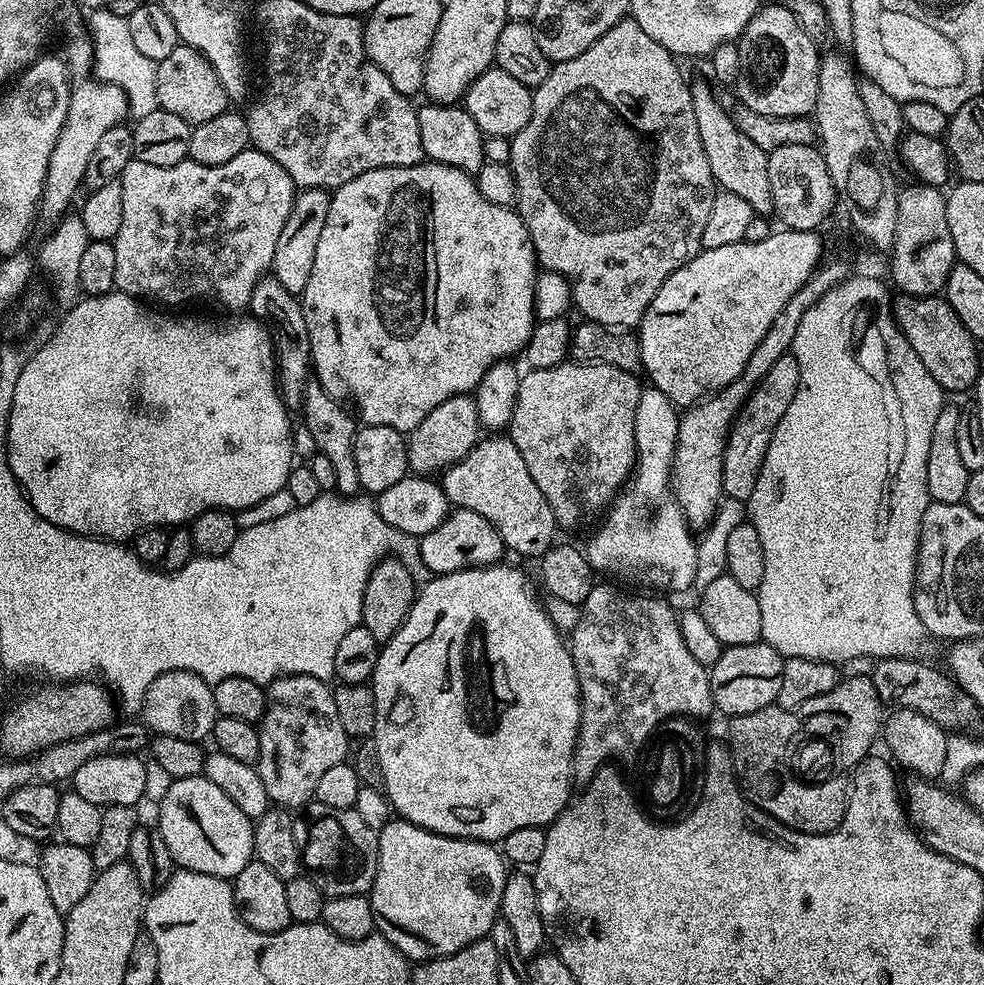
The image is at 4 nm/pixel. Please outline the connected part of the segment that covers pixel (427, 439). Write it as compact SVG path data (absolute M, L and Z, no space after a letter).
M475 395L446 398L446 402L442 402L442 406L434 406L434 410L430 410L430 414L426 414L426 418L422 418L422 422L418 422L418 426L407 437L409 469L426 477L443 473L444 469L466 458L481 436Z

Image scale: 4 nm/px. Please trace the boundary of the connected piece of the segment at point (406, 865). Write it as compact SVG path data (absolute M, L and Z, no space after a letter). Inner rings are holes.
M399 818L392 819L388 825L379 829L376 841L378 842L378 870L370 893L372 909L374 910L374 922L376 923L375 931L387 938L404 957L412 962L436 960L439 956L454 954L458 950L470 946L476 940L483 940L491 933L492 927L494 927L500 916L502 890L506 879L506 871L504 872L506 861L499 847L483 840L463 840L460 836L443 836Z

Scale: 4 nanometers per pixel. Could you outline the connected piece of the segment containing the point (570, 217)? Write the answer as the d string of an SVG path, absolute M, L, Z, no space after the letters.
M631 18L619 20L590 50L582 50L578 58L561 64L552 64L546 82L536 87L532 94L532 117L516 136L511 137L512 149L508 164L516 179L515 209L524 219L532 239L532 249L536 252L537 265L545 272L557 272L568 280L571 288L571 303L575 311L581 312L585 321L600 324L613 330L632 330L646 314L654 294L686 262L690 262L702 251L702 230L710 222L712 198L717 191L716 179L712 176L710 162L706 162L706 150L702 150L702 138L698 138L698 122L694 118L694 102L689 81L684 81L680 73L677 57L658 46L642 26Z

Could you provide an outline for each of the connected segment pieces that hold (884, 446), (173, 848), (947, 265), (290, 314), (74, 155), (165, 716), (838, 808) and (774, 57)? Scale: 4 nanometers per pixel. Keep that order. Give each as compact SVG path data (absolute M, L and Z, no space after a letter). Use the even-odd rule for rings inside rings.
M840 284L837 288L832 288L826 294L822 294L822 298L818 298L818 302L814 302L814 306L810 306L810 310L806 310L806 314L802 314L802 322L798 322L798 334L794 334L794 342L790 352L791 355L796 357L800 367L798 394L794 394L794 402L790 402L786 414L782 414L782 422L778 422L778 430L774 430L774 438L770 438L770 450L766 450L766 458L762 462L762 474L758 474L758 486L754 486L754 494L750 494L750 498L746 502L747 519L754 526L754 530L758 530L758 538L762 542L762 554L766 554L766 574L762 574L762 586L758 589L760 609L762 610L762 630L760 634L763 643L774 646L774 650L778 650L780 655L785 658L793 656L794 658L814 658L815 660L841 662L840 660L856 660L859 656L872 656L871 658L915 657L919 653L916 651L919 650L920 643L926 640L924 624L920 621L920 615L916 609L913 584L916 571L916 549L920 547L922 518L926 514L930 503L928 487L926 486L926 454L930 454L930 434L934 434L934 422L938 419L940 411L946 406L946 400L944 400L946 399L946 393L938 382L934 382L930 370L926 370L926 366L922 366L922 358L918 358L918 354L914 354L914 346L910 346L910 342L906 342L906 338L900 332L895 320L878 322L877 324L872 320L844 320L844 287Z
M203 774L172 780L160 800L158 833L181 869L234 878L252 863L253 821Z
M912 182L908 189L900 192L898 222L890 255L891 283L896 283L903 295L934 296L943 293L950 270L958 263L954 238L950 238L950 226L946 218L947 205L945 193L935 184Z
M265 274L254 288L250 312L264 325L267 331L272 346L274 379L285 408L299 409L304 403L304 391L310 383L310 373L313 371L312 351L308 341L303 303L297 297L292 296L282 286L282 282L278 282L276 276Z
M95 78L72 84L72 97L66 114L66 122L58 134L58 142L54 146L54 154L48 163L48 177L44 183L42 212L48 216L60 218L69 211L68 203L72 195L84 183L86 162L94 155L98 141L106 135L106 130L114 130L114 126L125 123L129 115L128 99L118 86L102 84Z
M164 672L146 690L142 720L153 733L170 738L204 742L211 737L217 718L212 685L192 672Z
M867 675L852 676L841 679L838 686L834 686L834 690L830 690L830 694L822 694L818 698L810 698L810 702L802 702L802 706L797 708L782 708L773 706L763 708L762 710L754 710L754 714L742 714L741 716L733 716L727 721L728 737L726 743L732 752L732 766L736 769L738 783L741 792L744 793L746 799L755 806L761 808L766 814L770 814L778 822L782 822L787 828L792 828L795 832L808 832L811 836L820 836L824 832L835 832L840 827L842 818L848 810L848 793L850 791L850 777L853 775L854 769L869 755L868 752L872 748L872 743L878 740L882 732L882 716L880 720L880 711L882 705L878 698L878 690L874 690L871 679Z
M783 3L771 4L761 8L740 35L740 73L734 85L734 96L737 101L758 114L808 116L816 107L816 83L820 73L820 60L816 56L818 44L809 38L806 30L802 30L798 18L787 6Z

